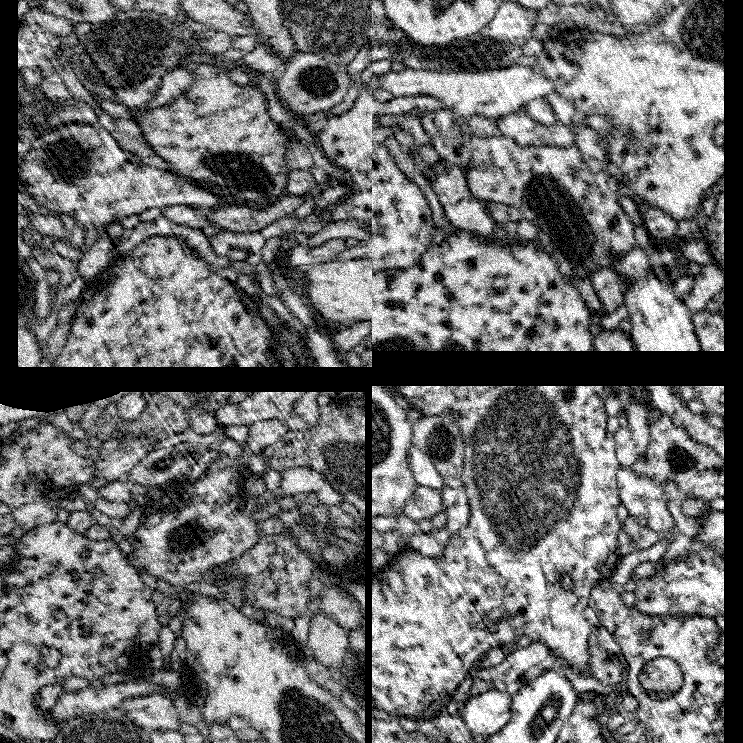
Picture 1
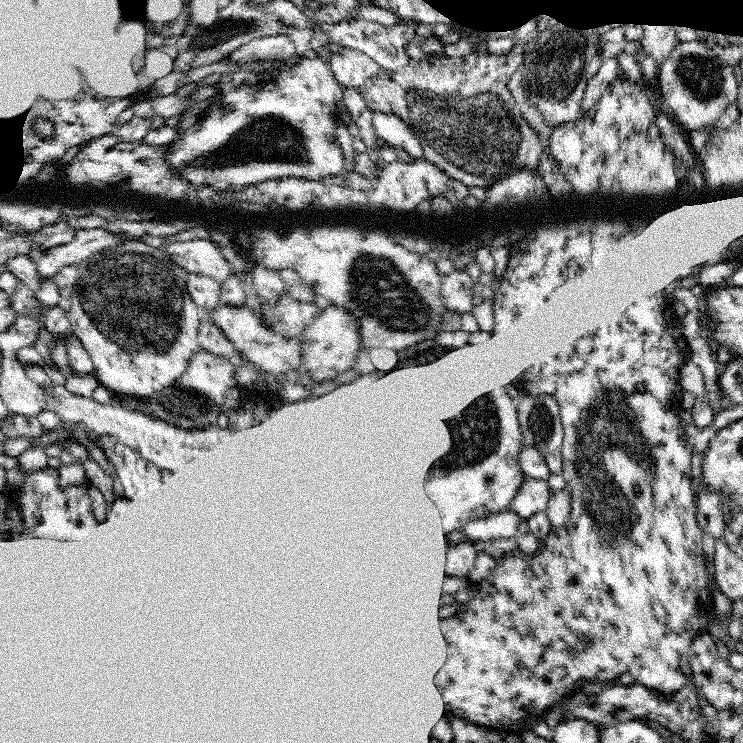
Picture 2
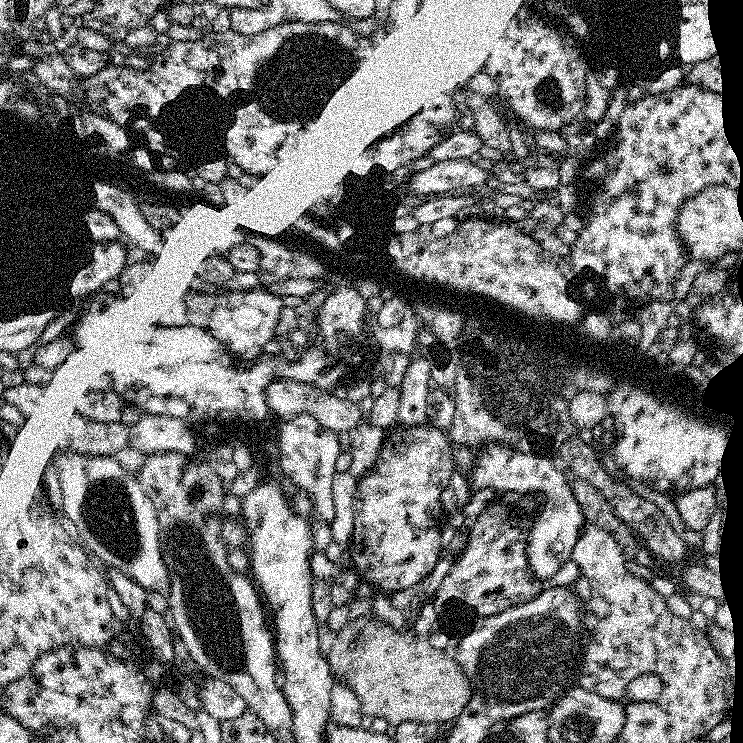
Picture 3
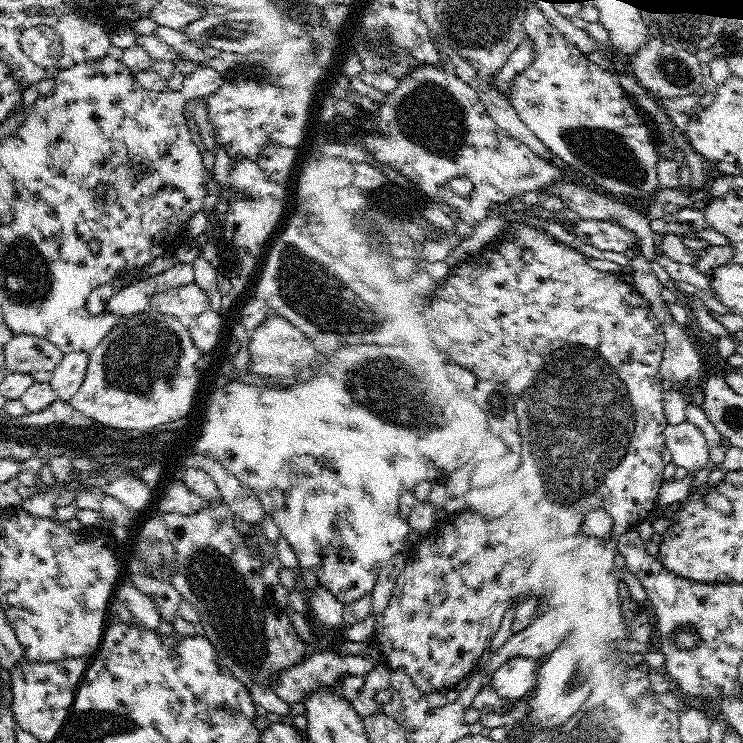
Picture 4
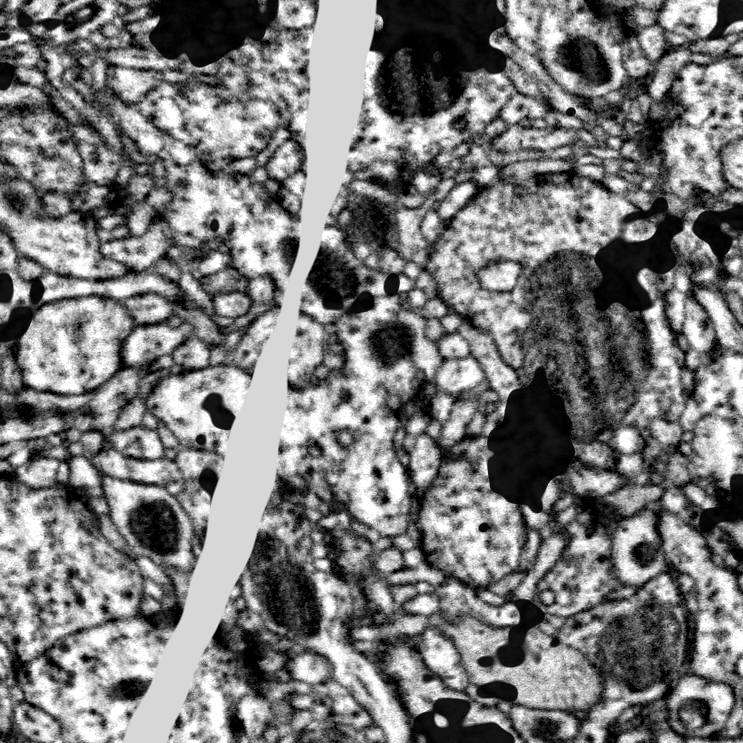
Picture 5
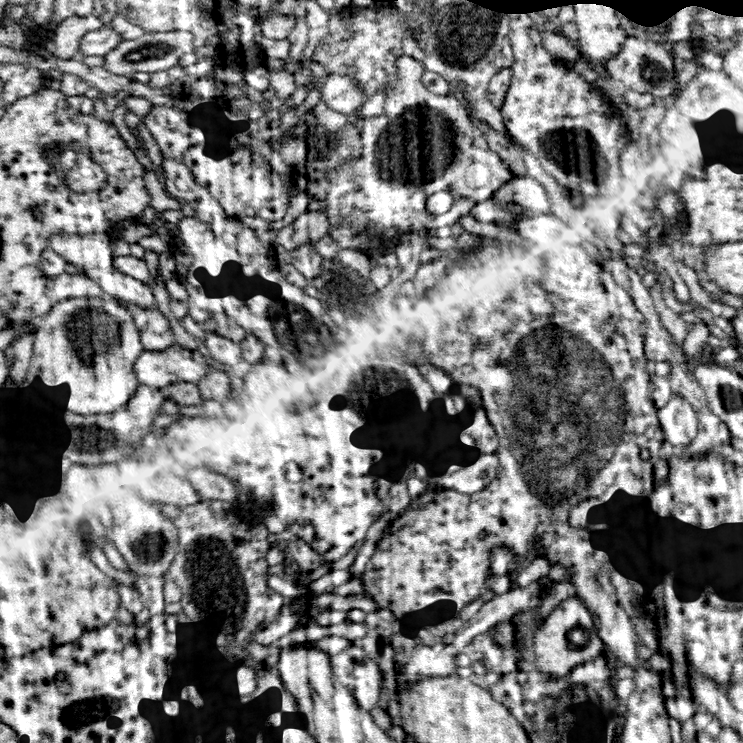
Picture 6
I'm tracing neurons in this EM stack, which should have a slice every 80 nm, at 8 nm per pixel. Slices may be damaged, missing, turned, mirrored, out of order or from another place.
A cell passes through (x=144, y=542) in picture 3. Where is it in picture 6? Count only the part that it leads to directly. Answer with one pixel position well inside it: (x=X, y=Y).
(x=150, y=544)

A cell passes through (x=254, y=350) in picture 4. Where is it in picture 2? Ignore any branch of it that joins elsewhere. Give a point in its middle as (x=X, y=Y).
(x=331, y=343)

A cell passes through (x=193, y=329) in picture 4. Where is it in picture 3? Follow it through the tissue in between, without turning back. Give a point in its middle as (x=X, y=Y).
(x=96, y=225)

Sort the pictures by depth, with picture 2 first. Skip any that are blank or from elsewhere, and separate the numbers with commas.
2, 1, 4, 6, 5, 3

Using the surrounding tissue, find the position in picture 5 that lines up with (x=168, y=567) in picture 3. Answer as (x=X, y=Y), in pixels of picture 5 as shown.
(x=249, y=574)

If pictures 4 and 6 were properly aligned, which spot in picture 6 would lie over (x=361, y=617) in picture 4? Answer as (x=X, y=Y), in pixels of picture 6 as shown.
(x=343, y=567)

